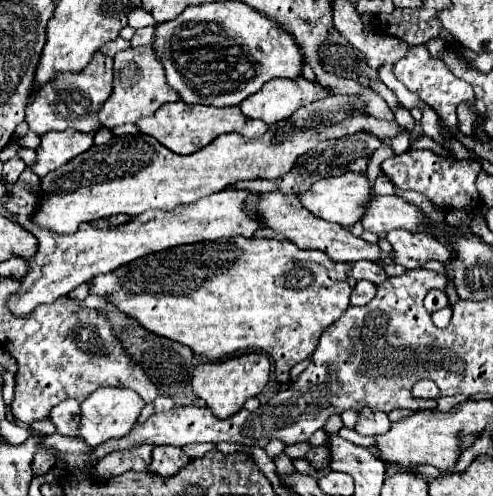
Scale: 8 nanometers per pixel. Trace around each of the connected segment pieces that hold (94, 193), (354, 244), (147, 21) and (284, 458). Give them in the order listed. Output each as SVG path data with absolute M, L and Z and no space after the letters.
M351 112L349 118L337 124L317 124L315 128L299 128L285 142L273 146L275 130L269 130L257 140L249 140L237 132L225 134L191 156L179 156L157 144L151 136L111 138L107 144L93 146L65 166L49 172L41 180L43 196L35 224L57 234L73 234L79 224L93 222L113 214L137 216L145 210L173 210L179 204L193 204L203 196L221 192L241 180L275 180L287 174L301 156L307 156L319 142L343 138L355 132L373 134L379 140L395 138L405 132L397 122L373 118L365 112Z
M265 192L265 194L253 194L249 198L249 210L261 214L261 222L277 232L281 232L285 238L289 238L293 244L299 248L315 248L325 254L329 254L335 262L357 262L357 260L379 260L379 246L369 244L363 238L353 236L347 228L325 222L317 216L313 216L305 206L301 206L299 198L293 194L283 194L283 192Z
M137 6L135 10L131 10L127 14L127 24L131 28L139 30L139 28L145 28L145 26L155 26L155 18L143 6Z
M285 452L277 454L277 456L273 458L273 462L275 462L275 466L277 466L277 472L279 472L279 474L285 474L285 472L293 472L293 464L291 464L291 458L289 458Z

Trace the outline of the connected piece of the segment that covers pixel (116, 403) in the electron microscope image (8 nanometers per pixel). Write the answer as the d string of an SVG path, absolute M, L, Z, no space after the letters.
M99 388L87 400L81 402L81 426L77 438L85 440L89 446L99 446L111 438L123 438L135 426L135 420L143 406L145 402L133 390Z

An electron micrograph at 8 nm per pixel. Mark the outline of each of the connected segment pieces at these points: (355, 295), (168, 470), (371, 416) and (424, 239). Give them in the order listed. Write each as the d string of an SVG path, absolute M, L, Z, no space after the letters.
M357 282L357 286L353 288L351 292L351 304L353 306L365 306L367 302L371 302L375 298L375 292L377 292L377 286L373 282Z
M155 446L153 448L153 462L149 466L151 472L157 472L161 476L173 476L181 466L187 466L189 458L183 454L177 446Z
M359 410L359 418L355 424L355 430L361 436L375 436L375 434L385 434L389 430L391 422L385 412L381 410Z
M393 230L387 234L387 240L393 246L393 262L403 268L421 268L427 260L449 262L447 248L431 234Z

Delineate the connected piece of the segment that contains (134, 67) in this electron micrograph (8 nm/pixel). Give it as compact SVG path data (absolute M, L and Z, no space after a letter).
M151 46L129 48L115 54L113 64L113 92L109 100L99 110L99 120L105 128L115 128L119 124L133 124L143 116L153 116L167 102L177 102L179 96L173 88L169 88L165 80L165 72L161 62L153 54Z

